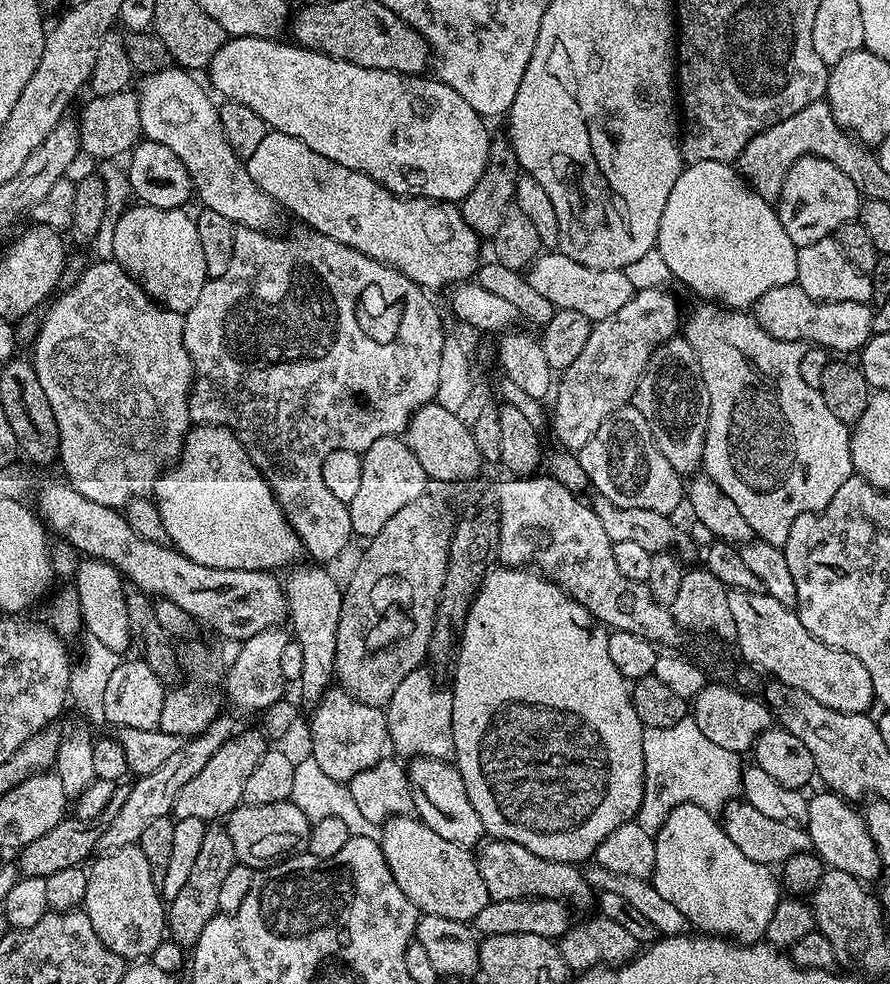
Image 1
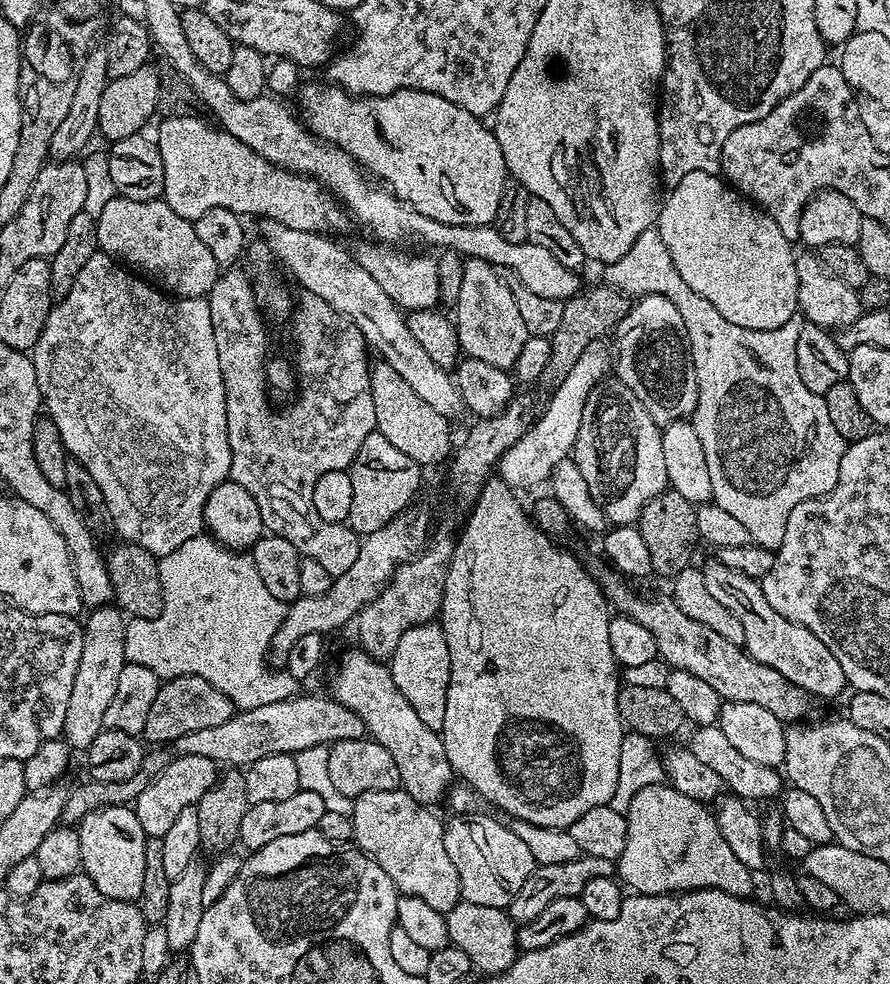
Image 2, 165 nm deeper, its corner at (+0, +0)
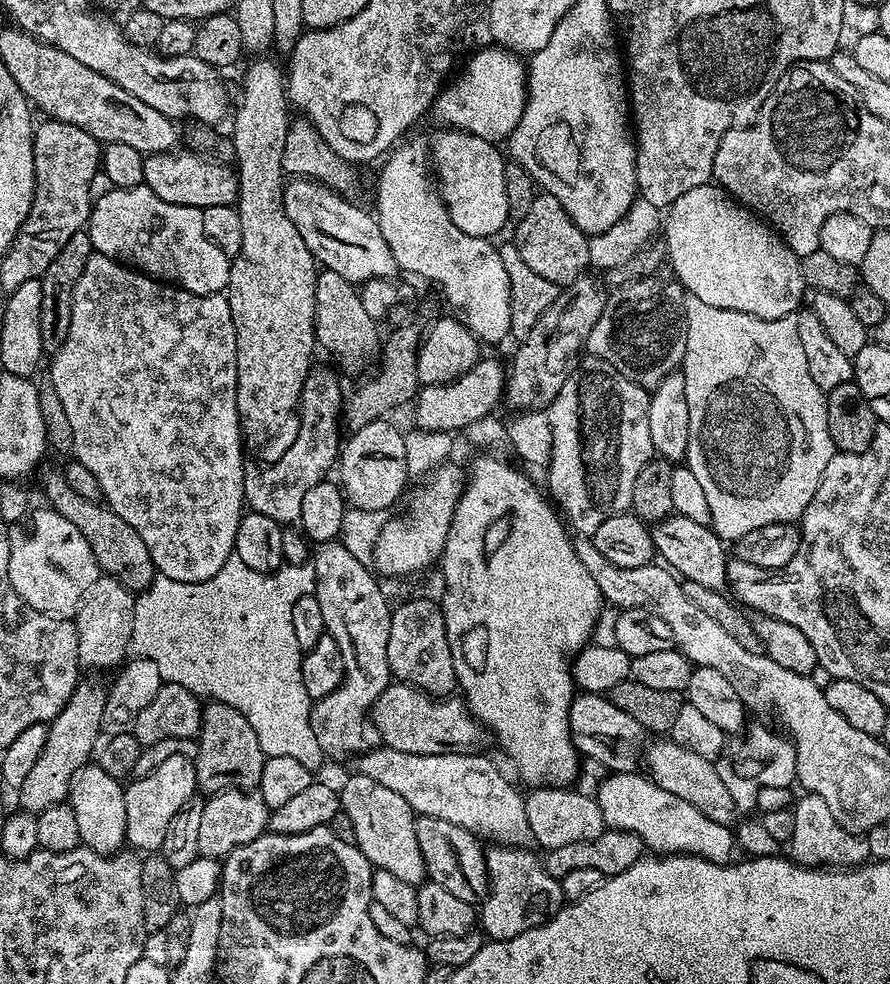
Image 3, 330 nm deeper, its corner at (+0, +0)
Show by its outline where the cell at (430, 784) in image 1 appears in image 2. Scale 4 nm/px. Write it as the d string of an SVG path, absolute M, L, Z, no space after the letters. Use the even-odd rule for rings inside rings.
M363 650L355 651L348 652L341 658L340 665L336 668L336 677L332 680L331 697L342 706L354 710L354 714L362 718L365 733L371 739L377 740L390 753L390 758L394 758L394 766L398 766L400 775L400 787L411 794L418 803L425 806L436 806L436 803L443 798L444 791L446 791L445 796L449 791L448 783L454 780L452 767L446 758L443 735L437 729L426 726L426 722L422 722L422 718L414 714L414 706L410 706L410 702L402 698L402 690L394 686L392 670L387 663L373 659Z

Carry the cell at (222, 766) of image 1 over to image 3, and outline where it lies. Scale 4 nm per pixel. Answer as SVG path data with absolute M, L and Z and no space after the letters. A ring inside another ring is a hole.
M171 756L158 765L158 770L150 770L146 778L132 780L124 789L126 798L126 844L129 849L140 854L156 854L166 842L166 826L170 818L186 806L188 800L197 795L196 766L193 757Z

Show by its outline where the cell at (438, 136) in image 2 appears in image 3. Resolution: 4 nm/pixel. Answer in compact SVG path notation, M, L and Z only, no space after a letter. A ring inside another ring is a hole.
M459 129L440 130L430 146L438 171L441 199L454 218L454 226L466 234L495 237L495 232L502 231L504 224L509 223L506 175L503 173L505 153L500 153L493 141Z

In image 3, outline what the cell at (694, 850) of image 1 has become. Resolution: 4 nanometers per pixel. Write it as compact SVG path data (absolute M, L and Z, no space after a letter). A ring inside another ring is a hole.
M629 770L627 772L612 772L611 774L605 775L604 781L600 783L600 790L596 793L594 799L596 804L602 810L602 818L604 819L605 825L607 825L609 829L617 828L623 832L637 832L637 834L639 834L639 836L641 836L644 840L645 849L652 851L653 848L653 850L656 851L653 853L656 854L683 854L685 856L697 856L698 858L709 860L715 864L726 864L733 859L732 852L735 853L737 851L736 837L733 829L729 827L729 825L719 824L710 818L706 818L706 814L702 814L702 810L698 810L695 806L690 806L690 802L685 802L683 798L678 798L678 794L670 794L670 790L662 790L662 786L655 784L647 775L641 774L641 776L639 776L638 773L639 771L636 770Z

